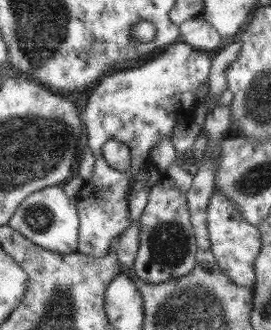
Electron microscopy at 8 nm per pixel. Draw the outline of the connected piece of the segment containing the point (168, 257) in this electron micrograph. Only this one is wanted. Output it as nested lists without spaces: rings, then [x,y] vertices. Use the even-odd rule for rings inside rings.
[[[173,162],[161,173],[160,181],[151,189],[148,203],[139,217],[139,249],[132,266],[139,279],[147,280],[149,283],[163,283],[187,274],[197,263],[198,249],[186,197],[191,187],[192,175]]]

